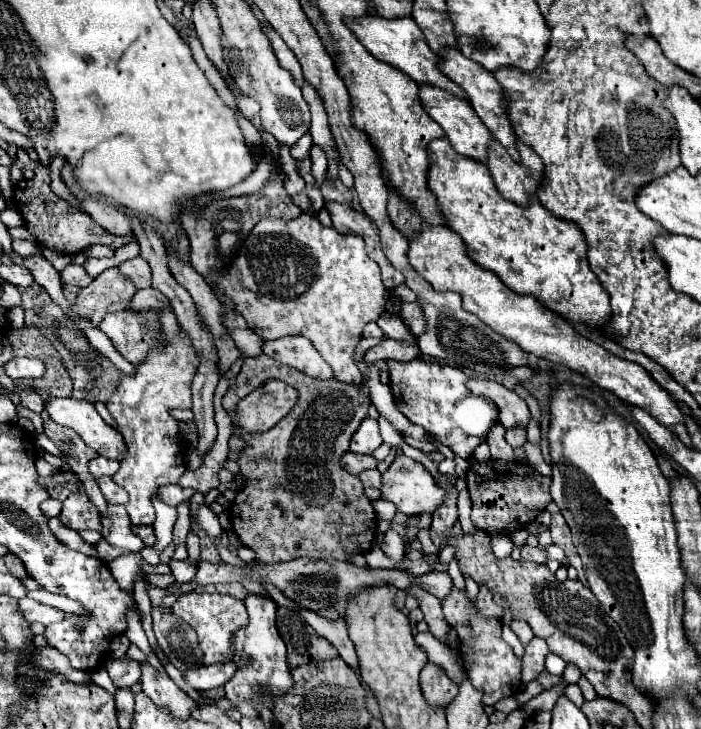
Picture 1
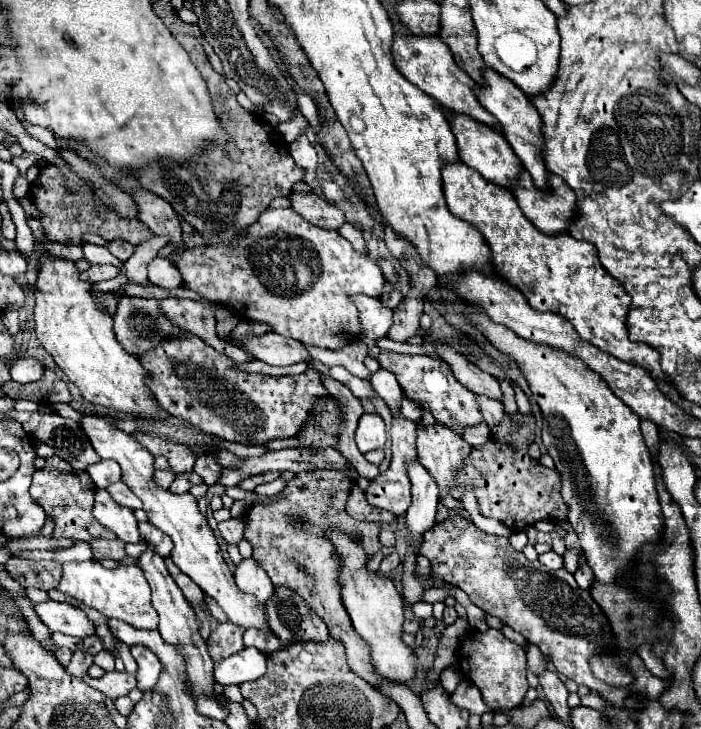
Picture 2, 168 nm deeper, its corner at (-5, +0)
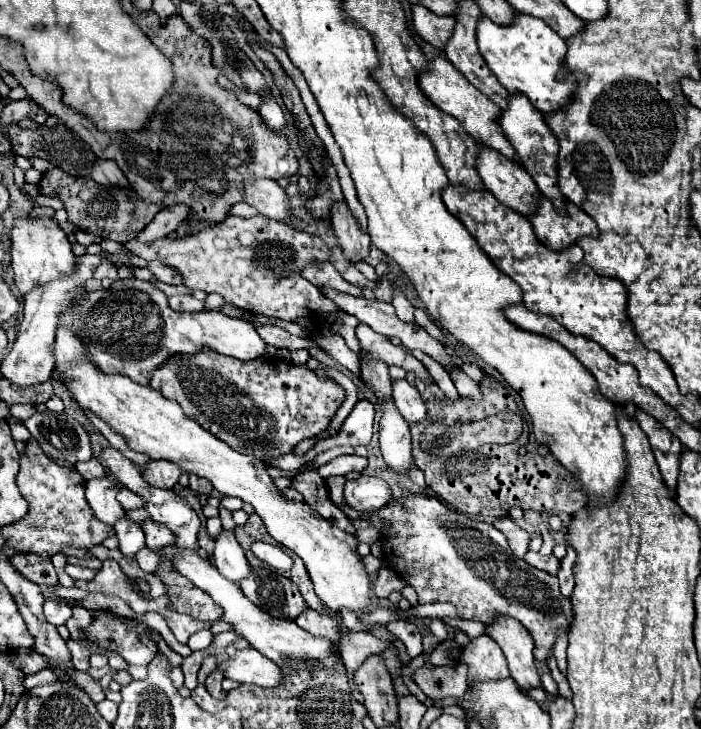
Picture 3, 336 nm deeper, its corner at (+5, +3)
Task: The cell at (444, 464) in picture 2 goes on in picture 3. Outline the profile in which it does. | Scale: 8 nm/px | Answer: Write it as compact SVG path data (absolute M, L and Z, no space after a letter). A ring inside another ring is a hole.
M391 379L391 383L393 383L395 405L405 417L405 421L409 425L423 421L427 417L427 411L425 411L425 403L421 401L417 387L407 383L407 379Z

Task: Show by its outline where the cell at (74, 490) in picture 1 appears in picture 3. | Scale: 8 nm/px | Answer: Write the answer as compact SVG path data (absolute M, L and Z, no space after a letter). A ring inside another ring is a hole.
M29 439L25 443L25 451L21 453L21 467L17 475L17 489L29 503L29 511L25 519L19 519L17 523L5 525L1 529L1 535L5 537L5 545L21 551L21 553L35 553L53 557L63 547L93 547L103 543L113 531L107 523L101 523L87 499L85 499L85 479L77 475L75 467L61 467L37 445L35 439Z

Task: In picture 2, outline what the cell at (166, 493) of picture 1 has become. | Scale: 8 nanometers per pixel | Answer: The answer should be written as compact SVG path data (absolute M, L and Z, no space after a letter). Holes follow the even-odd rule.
M185 472L185 474L177 474L177 476L175 476L175 480L171 482L169 490L171 490L173 494L185 494L185 492L189 492L191 486L201 484L201 482L203 482L201 476L197 476L195 472Z

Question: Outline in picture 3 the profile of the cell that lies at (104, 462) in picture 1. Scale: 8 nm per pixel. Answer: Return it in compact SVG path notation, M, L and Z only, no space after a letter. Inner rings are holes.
M95 457L89 459L89 461L85 461L85 463L77 463L75 469L81 473L81 477L83 477L85 481L89 481L89 479L93 479L93 477L103 477L103 475L105 475L105 467L103 467Z

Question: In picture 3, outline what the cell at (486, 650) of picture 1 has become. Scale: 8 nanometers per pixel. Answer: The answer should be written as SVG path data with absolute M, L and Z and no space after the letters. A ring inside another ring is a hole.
M487 635L471 639L469 647L463 649L461 657L465 659L469 667L469 681L487 681L487 679L509 677L509 669L507 669L503 651Z

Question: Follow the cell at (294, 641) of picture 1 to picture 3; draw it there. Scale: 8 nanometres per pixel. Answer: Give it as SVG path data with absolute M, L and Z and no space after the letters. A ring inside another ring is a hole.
M251 567L249 579L241 581L241 591L257 607L279 619L295 619L307 605L297 585L271 567Z

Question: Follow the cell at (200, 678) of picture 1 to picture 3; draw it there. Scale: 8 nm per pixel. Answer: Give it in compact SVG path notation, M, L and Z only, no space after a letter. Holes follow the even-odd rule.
M253 647L237 651L237 655L221 663L219 669L233 681L259 687L279 687L283 679L283 671Z

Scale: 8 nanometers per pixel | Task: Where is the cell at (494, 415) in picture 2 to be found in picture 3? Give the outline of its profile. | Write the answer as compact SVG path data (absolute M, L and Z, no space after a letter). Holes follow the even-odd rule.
M453 367L453 369L449 371L449 377L451 377L451 381L455 383L455 387L457 387L457 391L459 391L461 397L469 397L469 399L473 399L473 401L481 401L479 385L477 385L471 377L467 377L461 369Z

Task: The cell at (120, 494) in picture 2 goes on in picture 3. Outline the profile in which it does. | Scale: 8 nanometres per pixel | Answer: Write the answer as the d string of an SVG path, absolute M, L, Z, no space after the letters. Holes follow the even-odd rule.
M121 487L121 489L119 489L119 493L117 493L117 501L123 505L123 509L125 509L125 511L145 507L145 501L143 501L139 495L135 495L133 491L125 489L125 487Z

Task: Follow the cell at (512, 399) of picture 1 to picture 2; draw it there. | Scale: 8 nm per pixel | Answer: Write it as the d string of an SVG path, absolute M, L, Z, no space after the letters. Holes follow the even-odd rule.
M437 344L435 350L437 350L439 358L445 360L445 362L451 366L455 378L457 378L467 390L471 390L471 392L475 392L475 394L479 394L479 396L487 396L487 398L495 398L495 400L503 402L503 392L501 392L501 388L499 388L499 382L497 382L491 374L479 370L475 364L471 364L463 354L455 352L451 346Z

